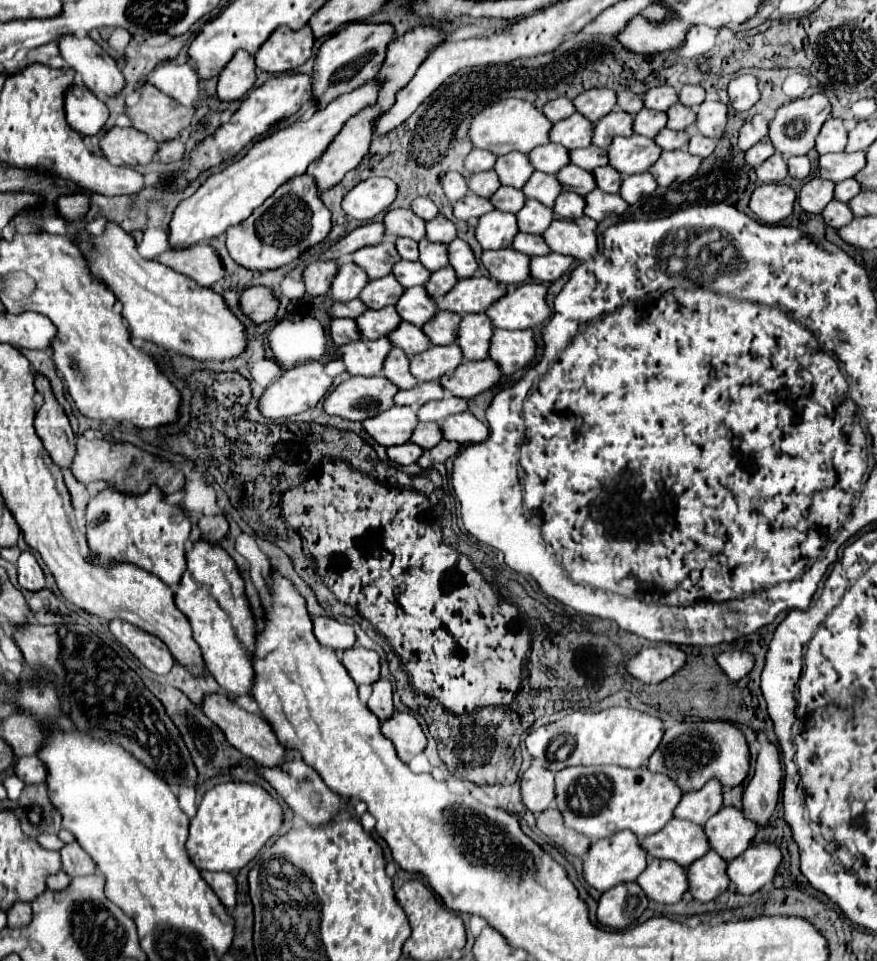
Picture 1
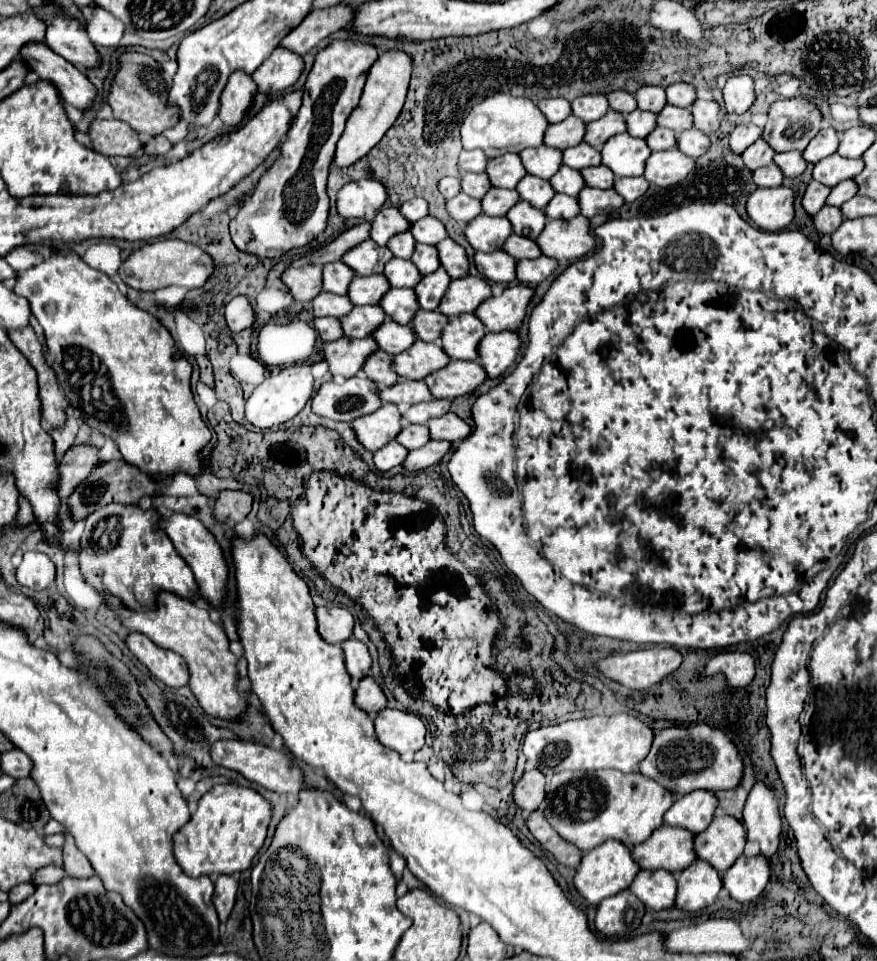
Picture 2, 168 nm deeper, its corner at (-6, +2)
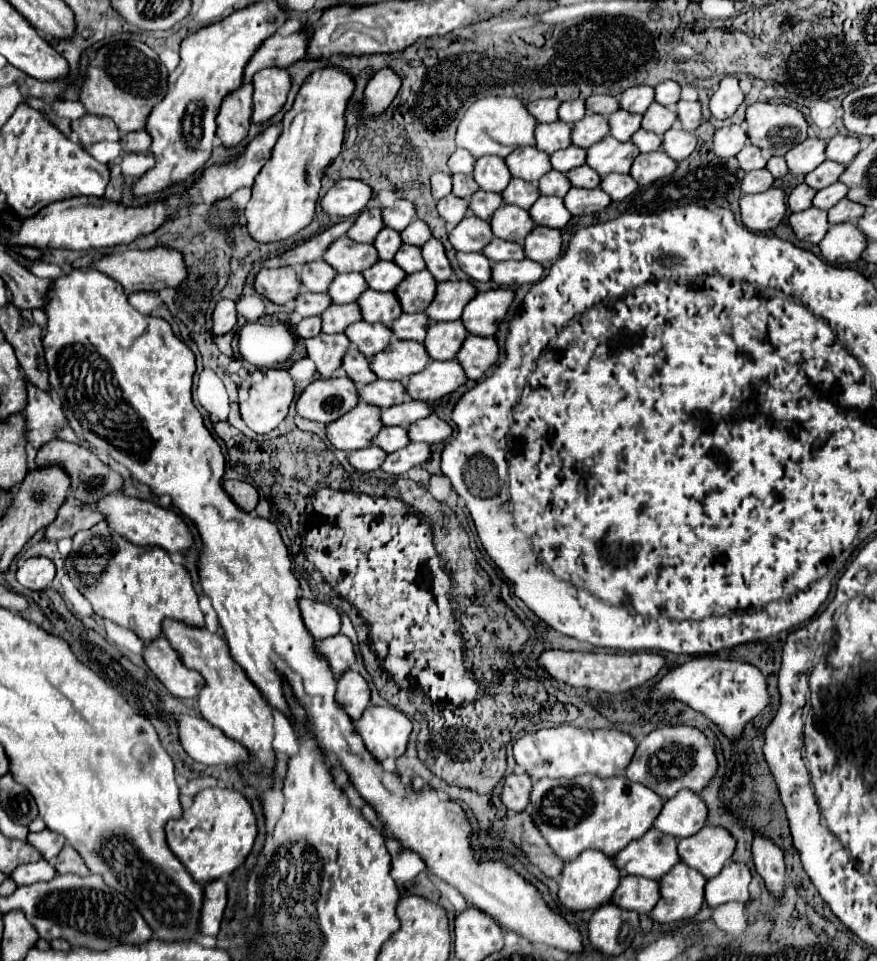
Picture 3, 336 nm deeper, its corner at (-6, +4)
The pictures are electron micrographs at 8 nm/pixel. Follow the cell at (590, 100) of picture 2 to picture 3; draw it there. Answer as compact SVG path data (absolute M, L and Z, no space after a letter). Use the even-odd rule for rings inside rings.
M572 100L572 102L562 102L560 104L560 110L558 110L558 120L562 122L568 122L568 124L574 124L578 120L582 120L586 114L586 108L584 108L584 100Z

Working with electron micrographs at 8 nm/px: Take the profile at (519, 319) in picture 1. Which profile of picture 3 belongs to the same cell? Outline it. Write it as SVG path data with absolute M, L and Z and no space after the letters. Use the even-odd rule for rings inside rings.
M496 288L488 292L478 292L464 308L462 322L468 334L474 336L494 336L500 320L506 316L512 304L514 292L508 288Z

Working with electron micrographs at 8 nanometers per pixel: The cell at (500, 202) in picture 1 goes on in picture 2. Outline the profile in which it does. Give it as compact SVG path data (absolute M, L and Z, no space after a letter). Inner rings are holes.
M490 188L488 194L482 198L482 210L488 216L506 216L508 210L520 200L520 194L516 190L502 190L502 188Z

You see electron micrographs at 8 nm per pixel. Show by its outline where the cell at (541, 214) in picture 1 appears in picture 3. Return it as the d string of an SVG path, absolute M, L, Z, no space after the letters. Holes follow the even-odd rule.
M510 204L500 206L488 222L490 222L492 234L496 238L518 242L518 244L522 244L524 238L534 228L530 214L526 214L526 210L522 210L518 206L510 206Z

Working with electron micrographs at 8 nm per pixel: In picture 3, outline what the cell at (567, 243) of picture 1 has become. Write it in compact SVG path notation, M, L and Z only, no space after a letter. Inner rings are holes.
M536 226L524 242L524 252L534 262L540 262L540 264L550 260L554 262L556 258L560 258L560 252L562 252L560 230Z

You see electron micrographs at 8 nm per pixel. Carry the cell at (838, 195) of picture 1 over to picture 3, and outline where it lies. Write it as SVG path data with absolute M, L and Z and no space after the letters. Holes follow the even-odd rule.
M834 182L832 186L816 192L816 196L812 198L812 206L820 208L820 210L830 210L834 204L838 204L846 196L846 192L848 192L848 188L842 182Z

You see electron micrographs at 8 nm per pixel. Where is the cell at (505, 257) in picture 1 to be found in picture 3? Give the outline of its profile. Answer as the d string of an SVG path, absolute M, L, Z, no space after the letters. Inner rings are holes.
M458 252L456 254L460 268L478 282L490 282L490 262L484 254L466 254L466 252Z

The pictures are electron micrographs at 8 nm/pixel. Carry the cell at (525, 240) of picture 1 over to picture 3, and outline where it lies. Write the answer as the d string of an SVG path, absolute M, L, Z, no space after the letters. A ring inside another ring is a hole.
M492 238L492 242L482 250L484 256L490 262L500 262L500 260L522 260L524 258L524 248L516 242Z

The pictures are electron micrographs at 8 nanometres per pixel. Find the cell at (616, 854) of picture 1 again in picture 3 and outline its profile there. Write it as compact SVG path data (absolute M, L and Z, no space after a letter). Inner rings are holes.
M586 850L576 860L564 864L562 876L558 880L558 902L572 912L596 910L598 906L610 902L618 882L620 882L620 870L614 866L614 860L598 850Z

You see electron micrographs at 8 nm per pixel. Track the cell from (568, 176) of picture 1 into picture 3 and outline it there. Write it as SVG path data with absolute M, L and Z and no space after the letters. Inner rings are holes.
M550 170L548 174L544 174L538 180L538 192L544 194L544 196L558 196L558 198L562 198L568 190L570 190L568 178L562 172L556 172L556 170Z

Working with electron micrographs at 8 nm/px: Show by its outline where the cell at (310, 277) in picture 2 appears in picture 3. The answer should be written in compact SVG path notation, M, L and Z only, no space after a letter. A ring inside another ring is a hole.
M262 268L254 280L256 294L264 296L274 304L286 304L294 300L300 288L302 284L292 268L276 268L276 270Z

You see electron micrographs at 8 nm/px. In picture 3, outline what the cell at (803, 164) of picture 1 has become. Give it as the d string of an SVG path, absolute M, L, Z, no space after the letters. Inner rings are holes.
M772 156L766 164L768 172L774 176L774 178L782 178L788 174L788 166L786 166L786 160L782 156Z

